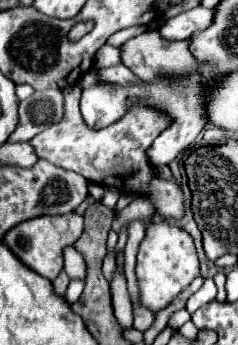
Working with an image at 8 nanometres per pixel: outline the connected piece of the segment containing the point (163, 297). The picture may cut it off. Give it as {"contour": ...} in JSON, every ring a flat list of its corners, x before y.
{"contour":[[166,219,150,223,146,227,146,237,138,249,136,261,136,279,140,291,140,305,150,311,160,311,172,303,172,299,188,287,200,275,198,253,194,247,194,239,180,225,174,225]]}

